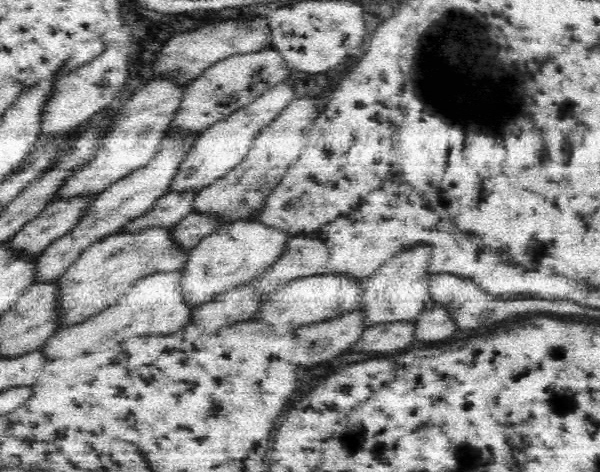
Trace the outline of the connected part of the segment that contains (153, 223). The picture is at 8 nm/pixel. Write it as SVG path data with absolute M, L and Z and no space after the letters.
M199 190L167 192L158 199L156 206L124 224L120 231L139 231L148 227L173 227L194 211L194 198Z

